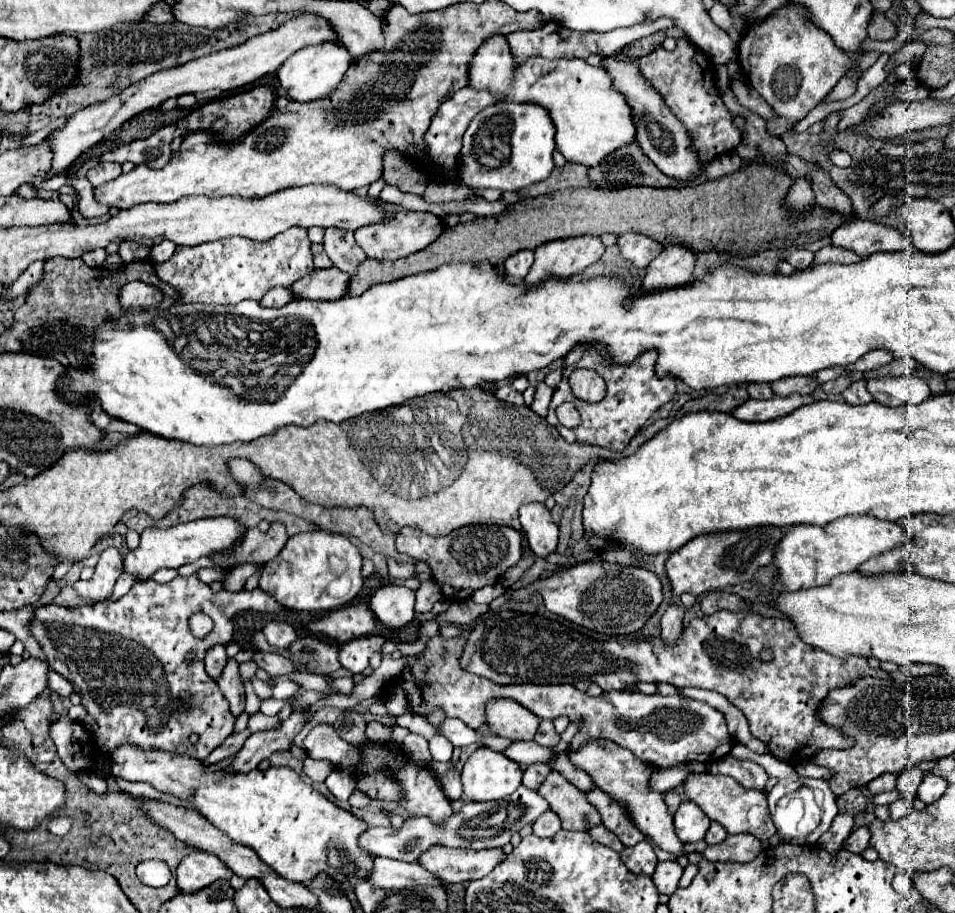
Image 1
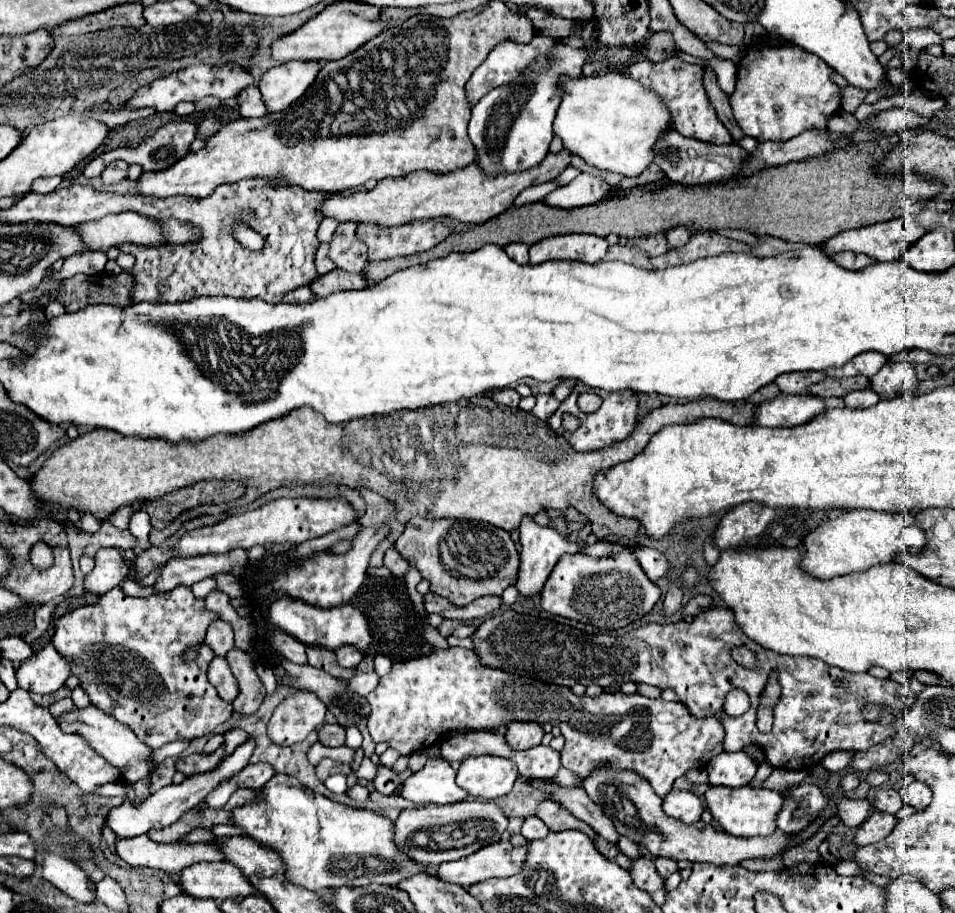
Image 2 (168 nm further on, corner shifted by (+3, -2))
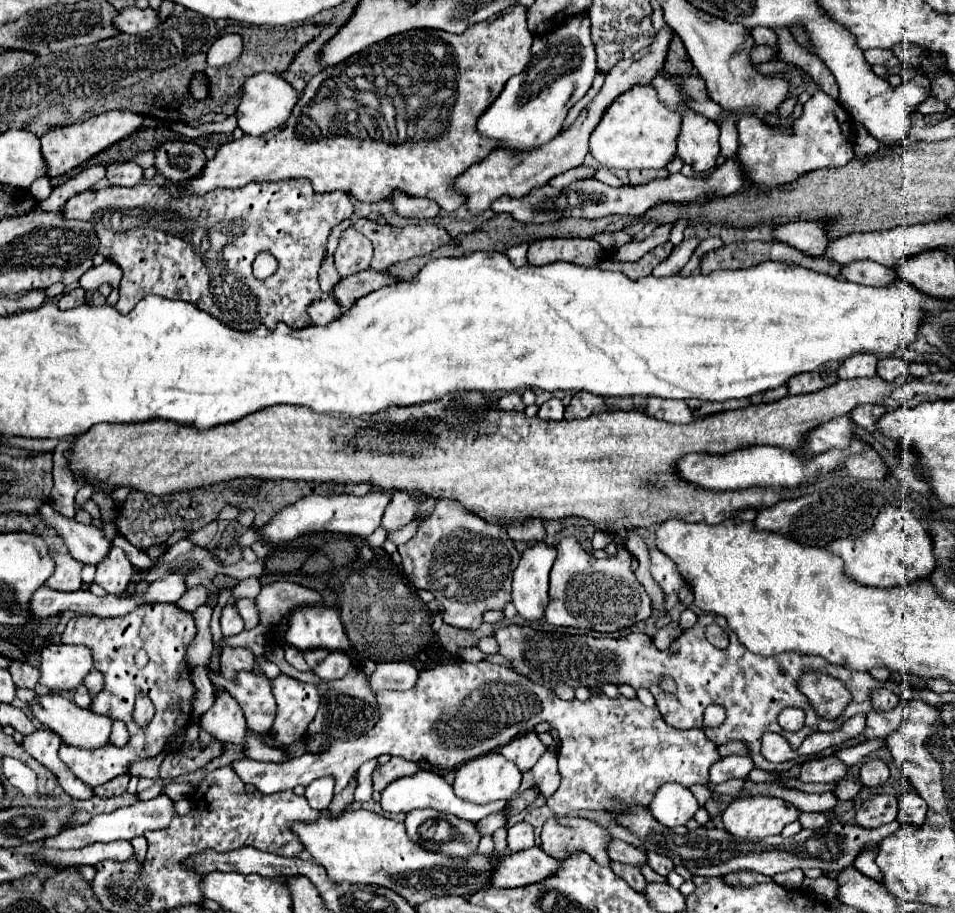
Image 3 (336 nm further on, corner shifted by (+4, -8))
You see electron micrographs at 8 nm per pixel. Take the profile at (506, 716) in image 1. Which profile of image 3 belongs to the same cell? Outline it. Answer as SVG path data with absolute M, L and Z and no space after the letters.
M529 731L527 735L515 737L507 745L503 745L499 751L505 759L513 761L521 771L529 771L539 761L539 757L545 753L545 747L539 741L537 733Z

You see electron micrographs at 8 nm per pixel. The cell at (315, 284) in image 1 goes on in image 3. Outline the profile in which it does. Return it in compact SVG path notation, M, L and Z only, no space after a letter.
M361 271L361 273L355 273L351 277L345 277L341 279L335 287L333 287L333 297L337 299L337 303L341 305L341 309L349 309L359 297L371 293L371 291L377 291L385 285L391 285L395 283L393 277L389 277L387 273L375 273L375 271Z

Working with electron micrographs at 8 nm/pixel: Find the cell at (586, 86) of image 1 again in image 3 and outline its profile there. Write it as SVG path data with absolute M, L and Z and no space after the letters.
M637 85L609 105L601 121L591 133L589 149L595 161L609 169L661 169L675 155L675 139L679 135L681 115L667 109L651 85Z

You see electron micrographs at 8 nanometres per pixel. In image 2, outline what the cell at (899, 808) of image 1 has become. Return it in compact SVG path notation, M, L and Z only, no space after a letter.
M872 813L856 831L854 835L854 845L856 847L864 847L876 841L882 841L886 835L890 835L890 831L894 829L896 819L892 815L878 815Z

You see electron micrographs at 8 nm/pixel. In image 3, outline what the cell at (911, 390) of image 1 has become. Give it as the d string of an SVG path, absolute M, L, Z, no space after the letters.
M881 357L877 365L877 375L885 381L895 381L897 377L907 373L907 365L897 357Z

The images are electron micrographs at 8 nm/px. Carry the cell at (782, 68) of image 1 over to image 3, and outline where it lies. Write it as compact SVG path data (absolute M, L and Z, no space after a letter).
M791 65L789 71L773 73L773 77L785 79L793 89L805 87L811 99L803 105L803 113L795 119L787 131L781 131L773 125L767 125L761 117L741 111L737 115L739 127L739 151L737 159L745 165L747 177L751 183L775 187L795 181L799 175L823 169L823 167L841 167L853 159L853 119L849 113L833 101L801 67Z

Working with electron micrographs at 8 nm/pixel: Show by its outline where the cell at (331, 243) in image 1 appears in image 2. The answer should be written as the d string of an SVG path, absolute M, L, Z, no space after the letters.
M346 221L340 223L334 239L330 243L330 259L336 263L336 267L348 271L348 273L360 273L366 267L366 245L356 239L356 223Z

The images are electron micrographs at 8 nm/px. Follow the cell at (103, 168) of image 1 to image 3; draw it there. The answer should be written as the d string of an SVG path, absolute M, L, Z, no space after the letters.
M133 161L127 163L113 163L107 167L107 181L109 185L121 187L135 187L143 177L143 169Z

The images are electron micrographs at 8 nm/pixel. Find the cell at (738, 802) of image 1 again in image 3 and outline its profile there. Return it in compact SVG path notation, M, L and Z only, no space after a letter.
M747 795L733 799L723 811L721 819L725 829L741 839L761 839L779 835L783 827L797 821L799 809L779 797Z

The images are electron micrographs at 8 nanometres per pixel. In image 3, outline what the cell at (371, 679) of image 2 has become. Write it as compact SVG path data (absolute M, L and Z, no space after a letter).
M405 661L377 663L373 675L369 675L369 689L373 693L381 689L411 689L417 681L417 669Z

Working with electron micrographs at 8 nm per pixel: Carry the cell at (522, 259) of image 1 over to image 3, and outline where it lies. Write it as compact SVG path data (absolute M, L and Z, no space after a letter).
M519 243L519 245L513 245L509 251L507 251L507 257L509 261L515 265L515 267L523 267L527 265L527 243Z

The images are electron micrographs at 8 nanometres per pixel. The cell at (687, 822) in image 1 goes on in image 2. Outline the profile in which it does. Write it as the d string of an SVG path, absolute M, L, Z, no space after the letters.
M672 789L662 799L662 809L666 815L680 819L684 823L700 821L700 815L704 811L702 801L692 791L678 791L678 789Z

